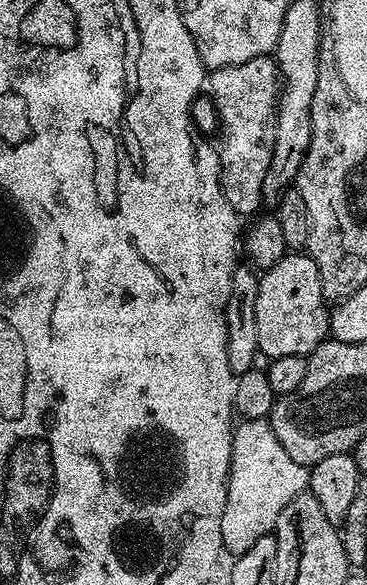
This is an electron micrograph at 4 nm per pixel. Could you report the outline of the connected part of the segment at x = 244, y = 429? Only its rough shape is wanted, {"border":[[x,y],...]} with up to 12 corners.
{"border":[[270,420],[231,434],[221,539],[232,558],[274,533],[310,484]]}

